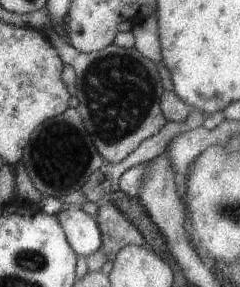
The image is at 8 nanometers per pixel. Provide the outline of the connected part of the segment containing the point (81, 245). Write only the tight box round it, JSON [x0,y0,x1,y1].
[57,205,102,257]

